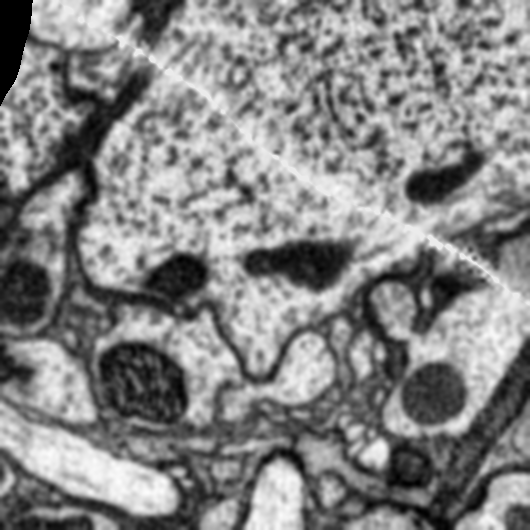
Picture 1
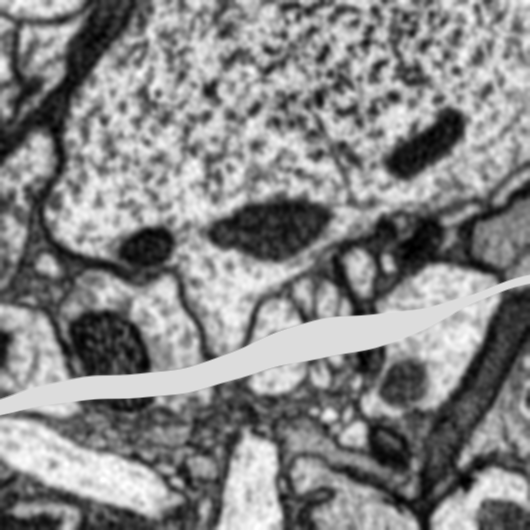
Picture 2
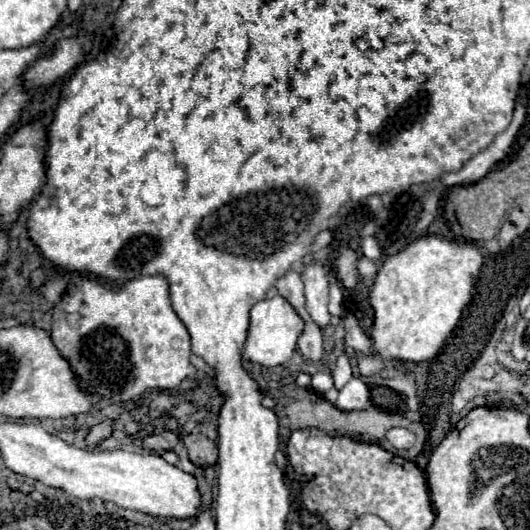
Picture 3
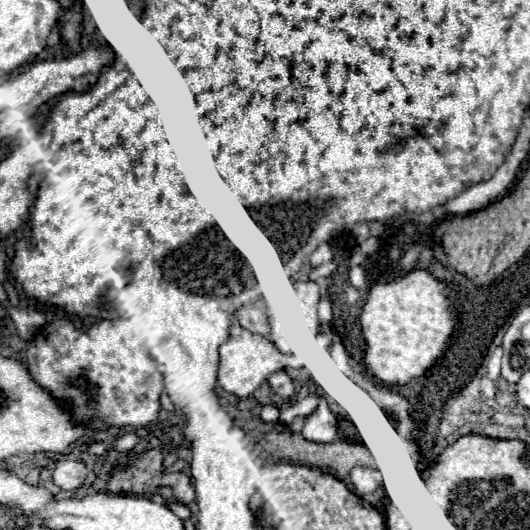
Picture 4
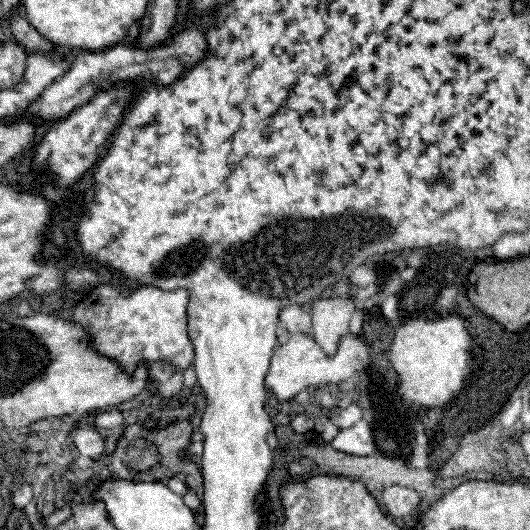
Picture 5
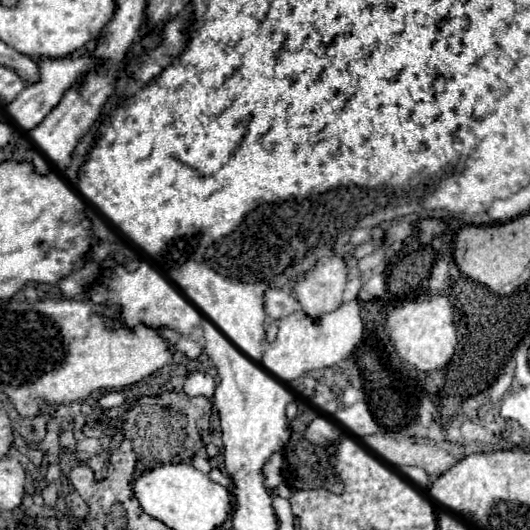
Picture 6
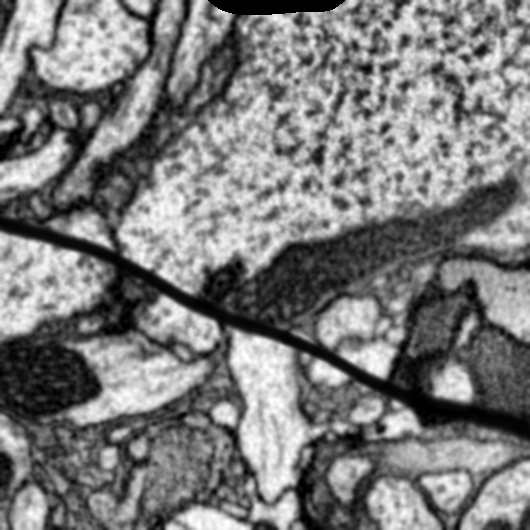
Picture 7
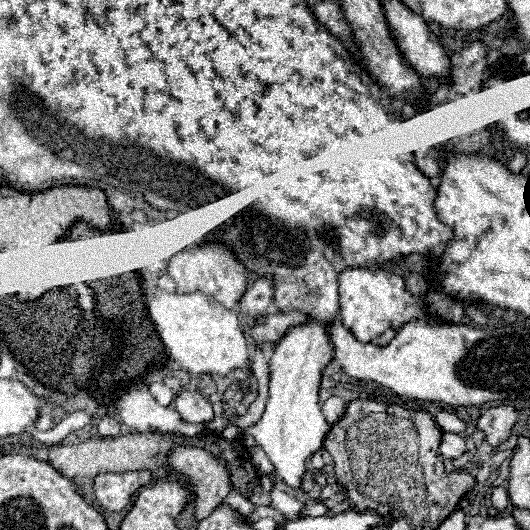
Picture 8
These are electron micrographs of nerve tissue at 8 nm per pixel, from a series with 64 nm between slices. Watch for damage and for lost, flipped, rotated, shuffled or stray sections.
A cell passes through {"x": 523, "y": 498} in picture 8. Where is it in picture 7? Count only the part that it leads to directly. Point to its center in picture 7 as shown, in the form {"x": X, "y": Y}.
{"x": 30, "y": 513}

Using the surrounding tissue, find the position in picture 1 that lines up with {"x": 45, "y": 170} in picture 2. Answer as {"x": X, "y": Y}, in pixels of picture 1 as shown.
{"x": 86, "y": 195}

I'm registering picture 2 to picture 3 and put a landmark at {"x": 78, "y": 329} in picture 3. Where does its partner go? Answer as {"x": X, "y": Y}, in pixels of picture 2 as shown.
{"x": 87, "y": 309}

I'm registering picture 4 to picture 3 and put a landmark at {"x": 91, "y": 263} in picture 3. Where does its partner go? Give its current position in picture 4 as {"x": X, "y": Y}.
{"x": 66, "y": 305}

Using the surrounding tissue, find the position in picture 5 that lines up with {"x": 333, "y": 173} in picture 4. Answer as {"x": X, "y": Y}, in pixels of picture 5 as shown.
{"x": 379, "y": 200}

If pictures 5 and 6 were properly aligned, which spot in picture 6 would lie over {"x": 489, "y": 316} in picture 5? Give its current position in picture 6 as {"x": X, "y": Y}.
{"x": 481, "y": 283}

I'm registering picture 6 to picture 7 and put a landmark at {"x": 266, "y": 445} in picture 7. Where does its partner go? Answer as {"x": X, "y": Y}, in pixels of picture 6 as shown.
{"x": 247, "y": 408}

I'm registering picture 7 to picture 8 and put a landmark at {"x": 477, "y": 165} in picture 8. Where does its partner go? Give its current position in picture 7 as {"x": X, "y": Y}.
{"x": 75, "y": 204}

